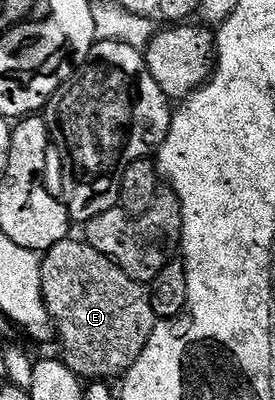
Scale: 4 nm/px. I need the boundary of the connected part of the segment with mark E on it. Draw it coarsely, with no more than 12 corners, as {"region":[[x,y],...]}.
{"region":[[89,243],[41,258],[43,301],[86,381],[118,379],[156,328],[150,289]]}

